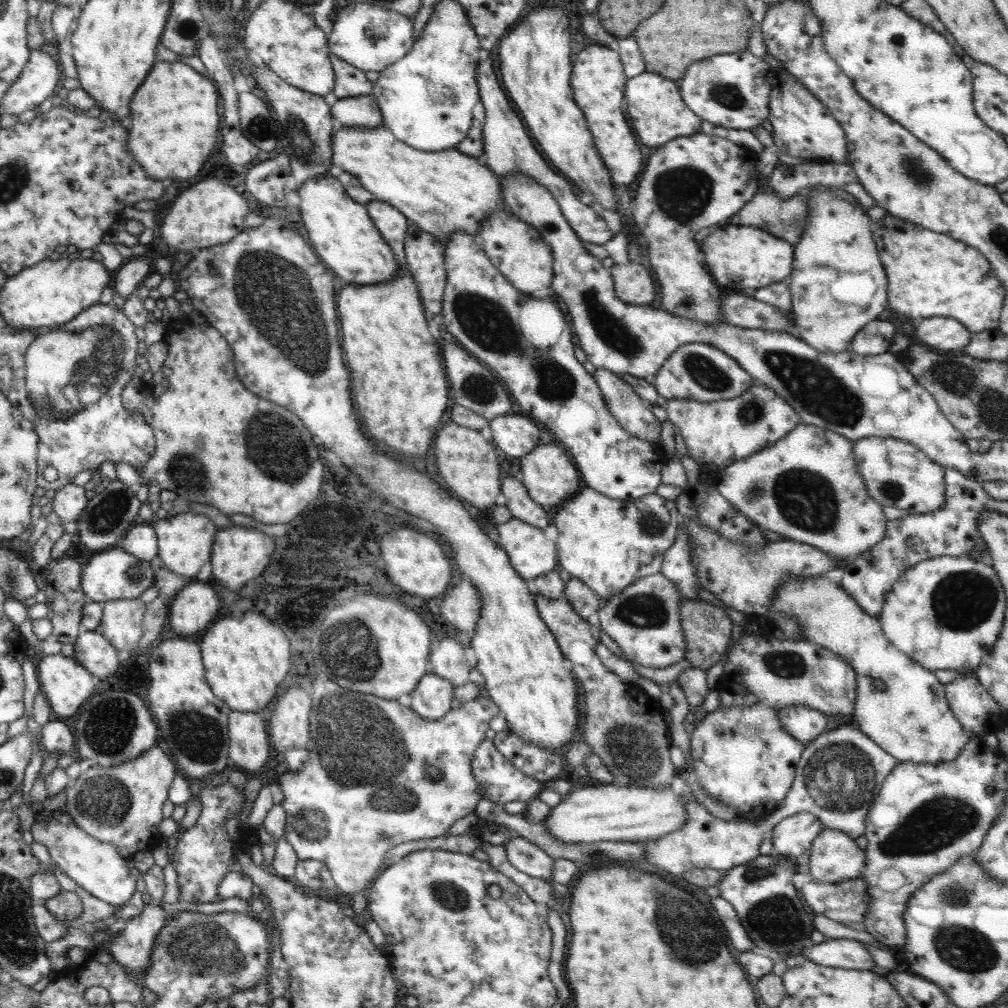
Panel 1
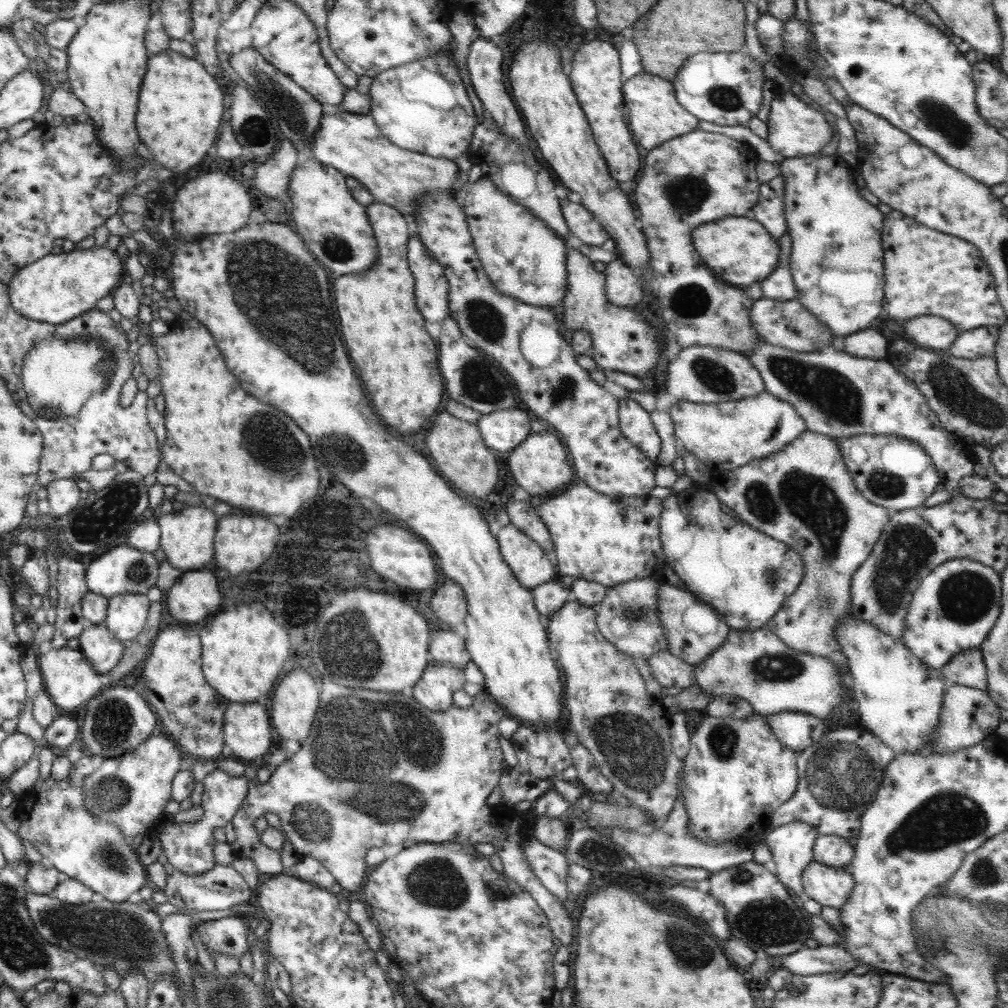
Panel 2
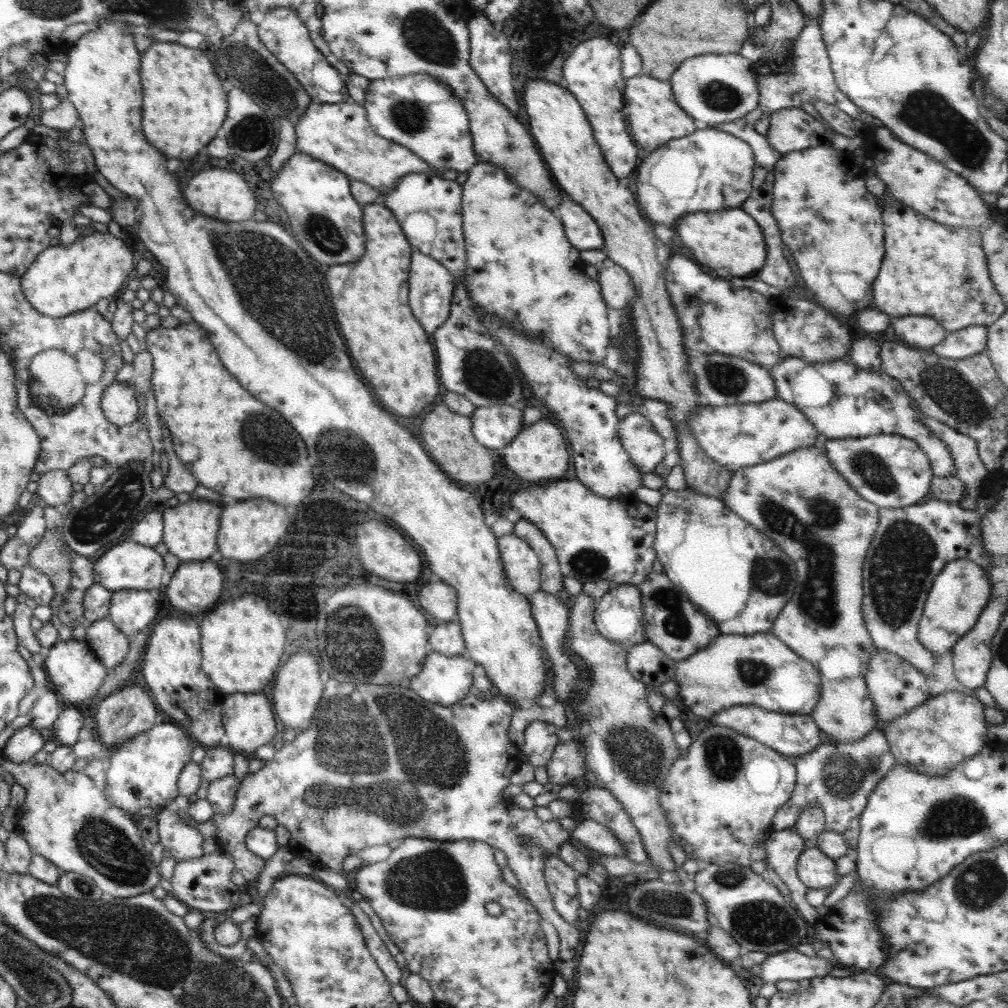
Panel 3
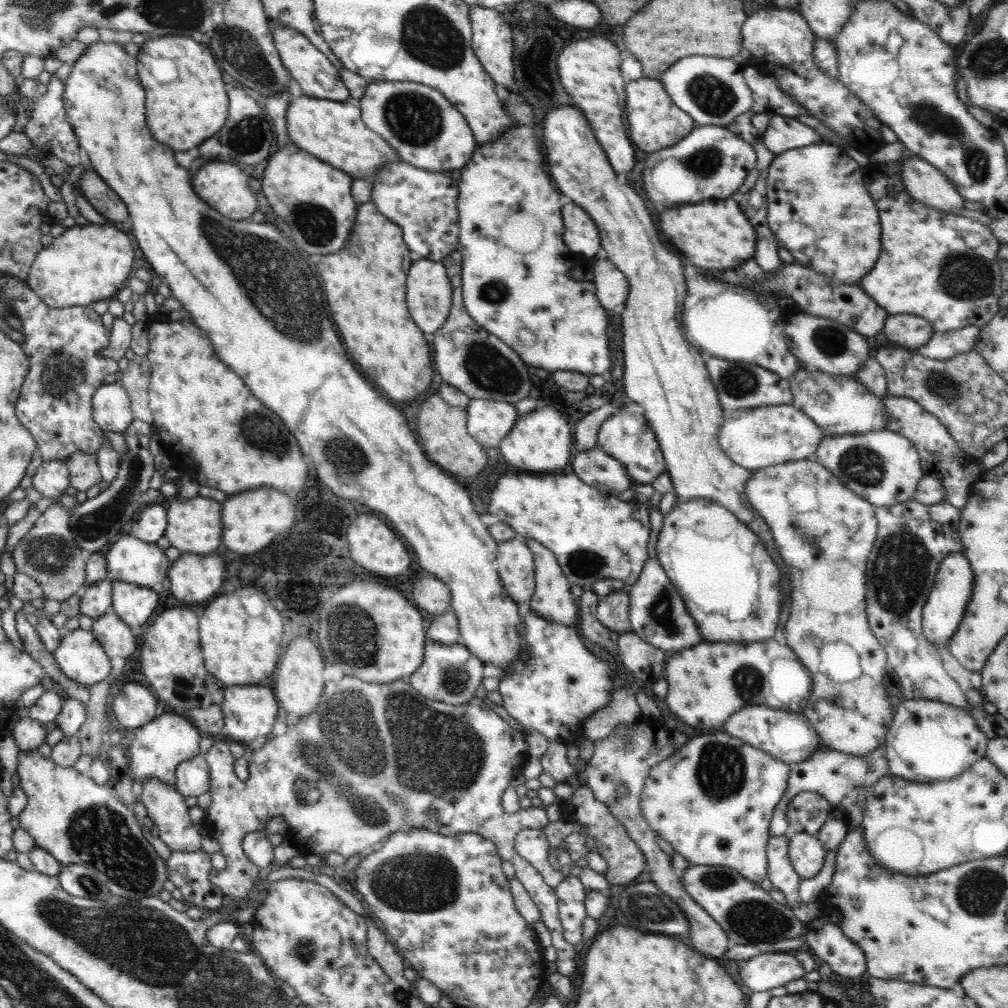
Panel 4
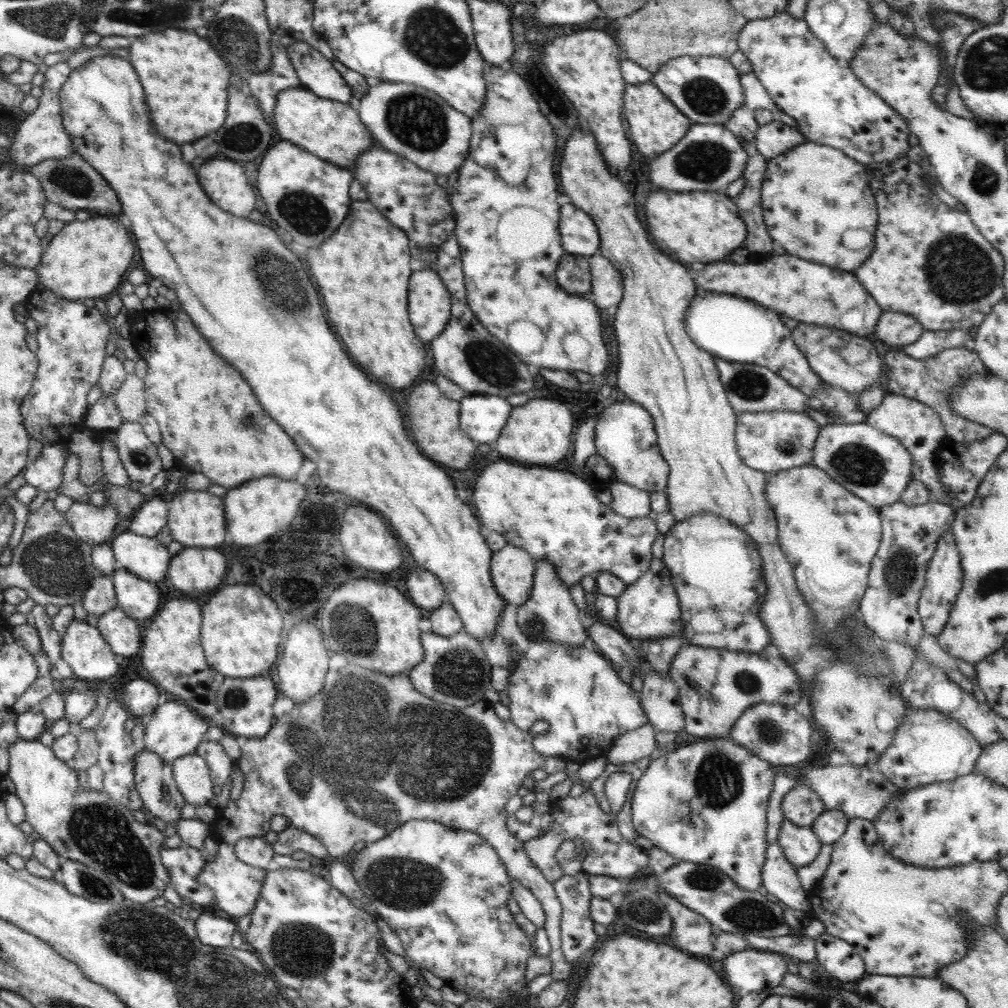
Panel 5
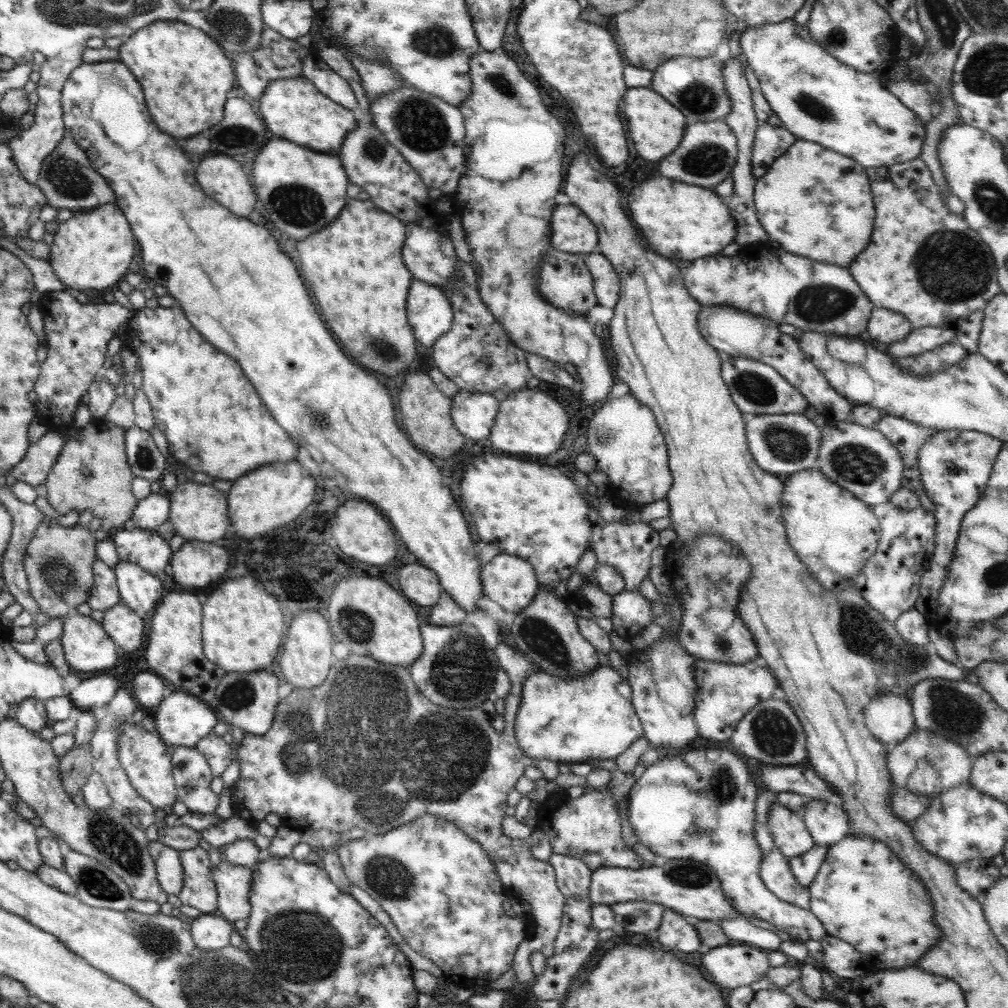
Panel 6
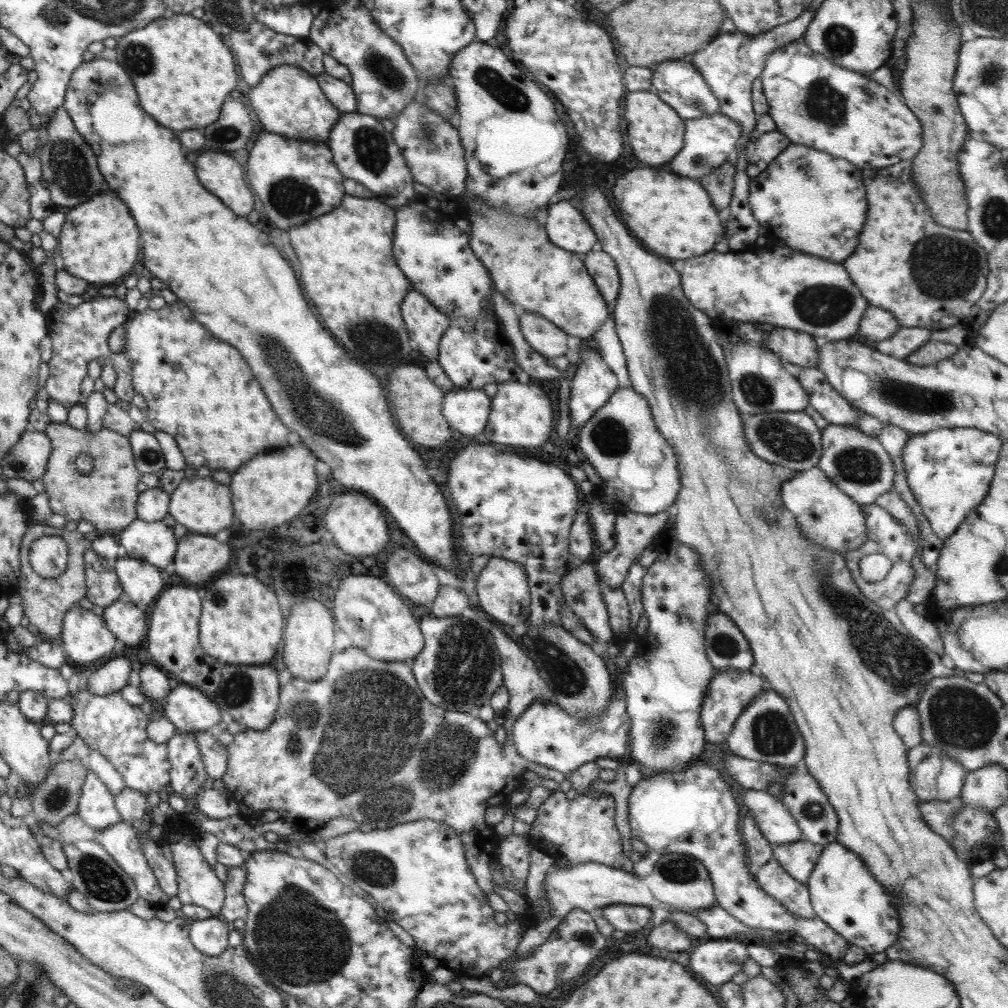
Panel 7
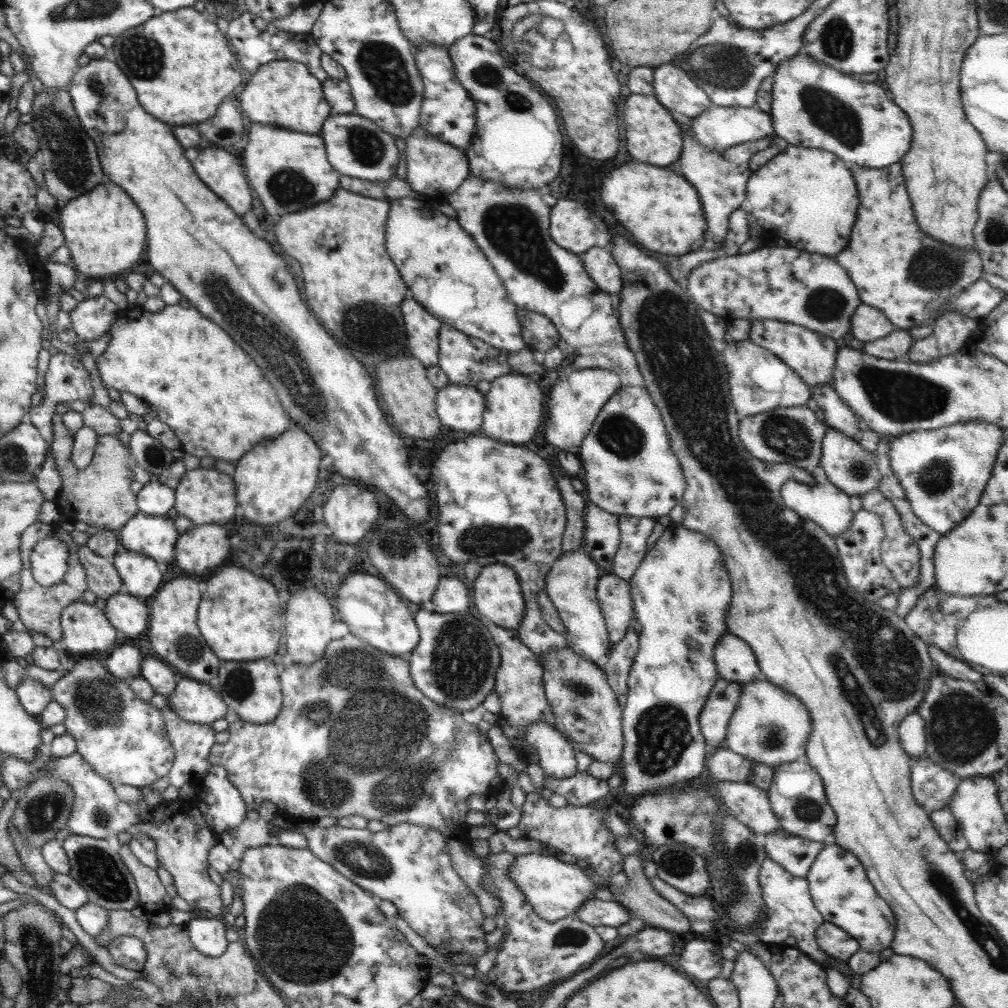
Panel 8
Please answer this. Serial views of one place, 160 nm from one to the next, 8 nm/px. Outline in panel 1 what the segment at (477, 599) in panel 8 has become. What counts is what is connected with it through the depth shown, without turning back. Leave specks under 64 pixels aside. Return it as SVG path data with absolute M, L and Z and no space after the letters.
M512 518L510 521L497 526L501 538L501 547L508 554L510 565L525 581L531 583L538 576L554 570L557 561L557 547L544 534L544 530L531 526L526 522Z

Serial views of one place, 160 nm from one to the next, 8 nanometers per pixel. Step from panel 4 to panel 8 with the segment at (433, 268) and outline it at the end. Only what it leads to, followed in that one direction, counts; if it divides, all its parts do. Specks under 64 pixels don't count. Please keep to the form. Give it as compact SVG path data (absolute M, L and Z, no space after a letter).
M410 295L402 301L401 314L409 354L425 367L436 365L439 361L440 319L435 318Z

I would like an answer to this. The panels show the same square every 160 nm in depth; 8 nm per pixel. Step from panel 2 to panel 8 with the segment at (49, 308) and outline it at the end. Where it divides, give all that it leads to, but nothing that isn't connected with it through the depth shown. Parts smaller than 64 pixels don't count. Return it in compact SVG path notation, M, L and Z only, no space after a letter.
M114 182L96 185L86 194L70 199L58 212L57 220L71 254L71 265L84 279L123 276L140 258L146 244L142 212Z

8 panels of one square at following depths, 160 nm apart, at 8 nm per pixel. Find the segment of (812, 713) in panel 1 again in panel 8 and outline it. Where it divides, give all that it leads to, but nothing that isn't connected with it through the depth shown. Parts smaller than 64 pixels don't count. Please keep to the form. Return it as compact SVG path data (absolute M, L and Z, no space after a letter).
M754 680L741 687L722 746L753 763L764 763L773 768L796 761L808 763L806 743L811 733L811 718L803 702L768 680Z

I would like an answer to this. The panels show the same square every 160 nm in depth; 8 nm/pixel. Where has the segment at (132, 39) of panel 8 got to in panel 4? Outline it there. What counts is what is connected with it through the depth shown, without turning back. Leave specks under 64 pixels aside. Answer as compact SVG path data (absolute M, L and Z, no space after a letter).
M164 36L158 40L146 39L140 48L140 54L148 58L162 58L166 62L174 62L174 68L172 64L162 64L162 76L166 78L162 78L160 82L152 76L150 62L138 60L138 76L142 88L146 90L146 122L158 142L164 142L172 150L180 152L198 146L224 126L228 114L228 96L224 90L222 72L206 46L198 44L191 37Z

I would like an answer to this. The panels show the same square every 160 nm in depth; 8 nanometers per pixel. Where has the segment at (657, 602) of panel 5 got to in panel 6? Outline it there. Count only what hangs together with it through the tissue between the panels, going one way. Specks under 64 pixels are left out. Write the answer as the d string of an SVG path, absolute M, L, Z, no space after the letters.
M639 590L626 591L612 595L613 631L624 640L632 640L646 628L650 622L660 621L652 617L652 602L646 601Z

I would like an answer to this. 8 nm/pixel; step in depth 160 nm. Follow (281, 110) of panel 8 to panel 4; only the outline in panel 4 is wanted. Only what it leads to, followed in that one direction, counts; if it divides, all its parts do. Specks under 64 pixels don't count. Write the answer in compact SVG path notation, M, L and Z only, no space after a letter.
M296 91L286 114L289 140L318 160L342 170L353 180L373 180L382 165L402 160L379 134L362 122L361 114L361 109L350 102L312 98Z

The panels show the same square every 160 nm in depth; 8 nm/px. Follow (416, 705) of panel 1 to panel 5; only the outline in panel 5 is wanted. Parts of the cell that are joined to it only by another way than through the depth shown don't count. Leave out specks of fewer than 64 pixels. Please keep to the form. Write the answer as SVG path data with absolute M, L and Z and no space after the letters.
M462 629L452 636L422 631L421 641L424 658L407 673L414 689L436 702L458 708L486 700L484 692L491 689L491 664L478 639Z

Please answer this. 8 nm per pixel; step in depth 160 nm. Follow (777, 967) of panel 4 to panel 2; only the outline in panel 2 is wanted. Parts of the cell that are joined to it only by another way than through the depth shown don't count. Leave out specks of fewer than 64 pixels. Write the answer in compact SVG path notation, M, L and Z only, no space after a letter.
M838 944L820 946L810 949L807 946L792 954L781 956L780 969L785 973L802 976L826 974L836 971L850 971L860 960L852 956Z

